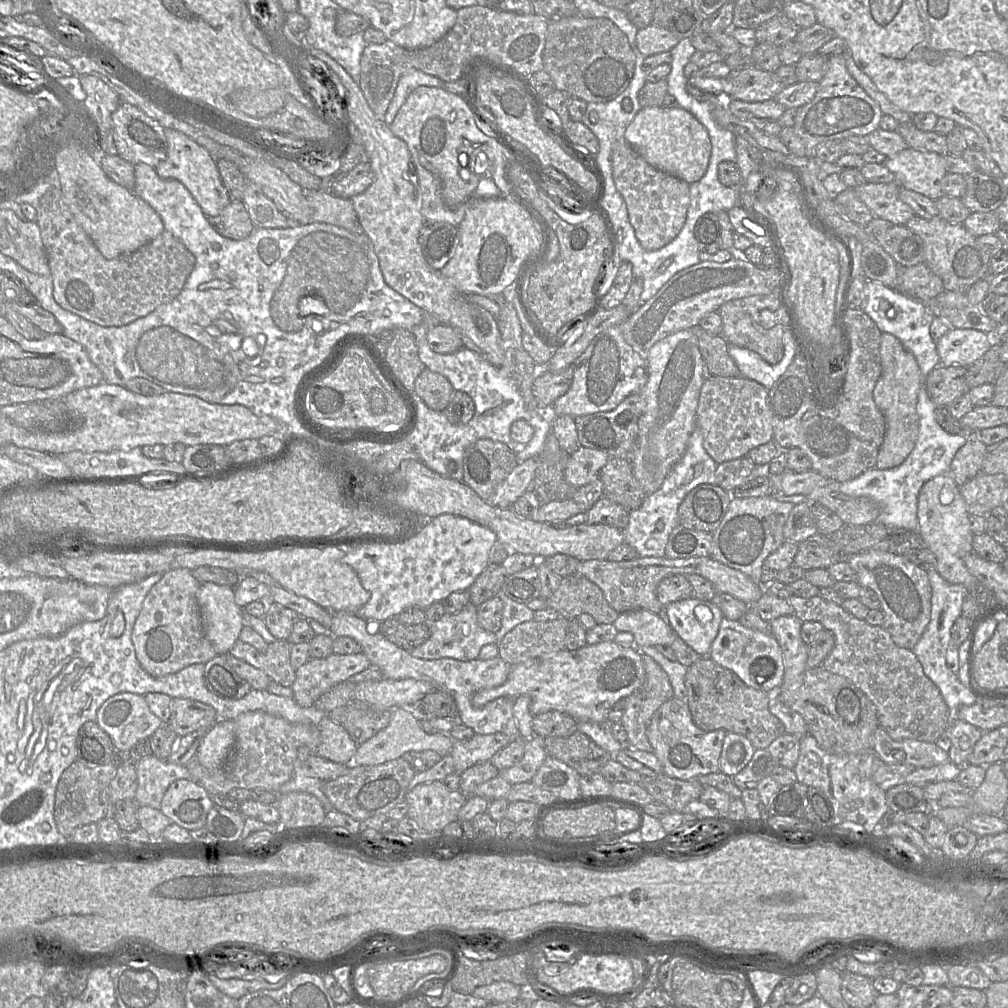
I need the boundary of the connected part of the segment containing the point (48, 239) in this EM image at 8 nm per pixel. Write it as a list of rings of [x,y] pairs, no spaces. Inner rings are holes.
[[[61,186],[52,187],[43,195],[37,209],[36,222],[40,227],[49,259],[54,284],[54,299],[65,310],[101,326],[127,325],[148,315],[159,306],[171,302],[180,294],[195,266],[195,256],[181,241],[166,230],[134,252],[123,254],[115,259],[106,259],[76,221],[65,203]]]

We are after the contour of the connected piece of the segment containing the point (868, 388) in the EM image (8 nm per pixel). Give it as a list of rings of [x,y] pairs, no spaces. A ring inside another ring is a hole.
[[[847,307],[843,324],[849,332],[850,355],[843,395],[833,408],[821,408],[814,403],[806,361],[799,354],[768,390],[774,442],[782,451],[800,448],[810,459],[811,469],[832,482],[845,482],[874,468],[886,431],[885,418],[873,398],[882,371],[882,332],[859,308]]]

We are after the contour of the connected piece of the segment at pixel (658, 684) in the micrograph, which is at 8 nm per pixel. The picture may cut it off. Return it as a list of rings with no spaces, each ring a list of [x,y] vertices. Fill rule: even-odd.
[[[641,653],[645,679],[642,685],[626,700],[621,724],[627,732],[627,744],[631,748],[653,752],[647,737],[647,728],[654,713],[662,704],[674,697],[667,673],[650,657]]]

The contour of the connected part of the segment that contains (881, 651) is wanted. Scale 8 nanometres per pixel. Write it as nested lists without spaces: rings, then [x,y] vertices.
[[[792,595],[786,600],[793,607],[794,614],[802,622],[819,622],[825,630],[834,634],[834,648],[821,666],[828,672],[847,678],[869,698],[876,707],[879,726],[892,739],[915,739],[936,743],[936,740],[954,720],[954,716],[939,688],[925,675],[913,650],[897,646],[891,635],[882,626],[872,626],[865,620],[852,616],[841,605],[827,601],[819,595],[812,598]]]

